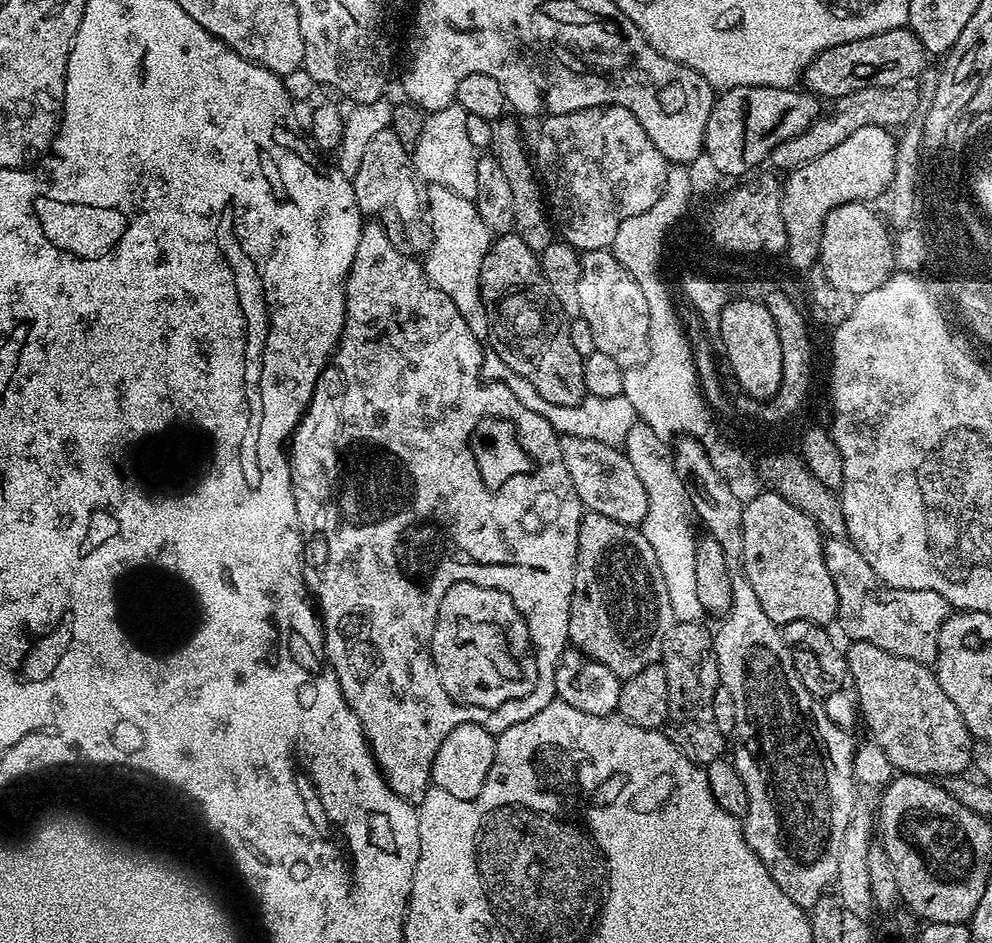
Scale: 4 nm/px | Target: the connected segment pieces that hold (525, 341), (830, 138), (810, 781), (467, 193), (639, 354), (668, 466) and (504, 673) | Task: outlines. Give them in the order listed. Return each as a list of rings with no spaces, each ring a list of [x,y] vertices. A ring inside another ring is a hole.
[[[500,234],[493,239],[480,275],[480,297],[484,311],[488,314],[487,335],[492,336],[491,351],[494,355],[502,358],[502,362],[506,362],[506,366],[510,366],[514,374],[531,382],[534,390],[538,390],[538,394],[542,394],[546,402],[554,402],[563,408],[579,409],[584,397],[589,395],[583,380],[585,357],[580,356],[578,350],[574,350],[574,342],[570,342],[569,317],[558,306],[542,274],[539,255],[532,252],[520,236]]]
[[[866,87],[862,90],[852,91],[848,95],[839,97],[832,112],[828,111],[814,121],[800,136],[793,140],[778,145],[769,156],[769,161],[778,168],[791,170],[799,168],[806,162],[813,161],[814,158],[821,157],[826,151],[838,146],[839,142],[844,142],[850,134],[862,129],[865,126],[884,127],[892,126],[892,104],[888,102],[888,91],[890,87]]]
[[[732,572],[730,586],[732,587],[732,605],[728,607],[728,611],[724,613],[719,621],[719,624],[721,623],[720,629],[715,629],[714,643],[721,685],[728,688],[730,694],[734,694],[734,706],[736,707],[736,731],[734,733],[736,756],[734,755],[734,763],[736,772],[740,775],[743,799],[748,799],[748,817],[743,817],[742,820],[744,837],[748,845],[752,847],[752,853],[767,866],[772,877],[780,883],[781,888],[784,889],[784,892],[787,893],[790,899],[795,904],[800,905],[801,908],[810,910],[816,905],[818,898],[825,895],[827,888],[824,887],[828,883],[831,885],[839,874],[839,855],[842,851],[842,842],[846,828],[850,823],[851,815],[854,814],[856,809],[856,798],[858,795],[856,777],[852,774],[854,743],[852,744],[851,738],[848,737],[851,735],[845,729],[834,726],[834,722],[825,719],[821,723],[822,725],[820,725],[812,721],[814,698],[806,690],[802,678],[798,678],[798,674],[794,670],[792,650],[787,643],[784,645],[784,636],[780,633],[783,631],[770,618],[766,618],[766,610],[762,610],[762,606],[758,602],[758,594],[754,594],[754,586],[750,586],[748,580],[740,580],[740,572]]]
[[[453,102],[437,112],[425,115],[422,138],[411,149],[412,166],[421,181],[428,184],[446,186],[446,190],[454,190],[454,194],[462,194],[462,198],[475,201],[478,194],[478,149],[470,142],[470,134],[466,131],[468,112]]]
[[[611,251],[585,252],[582,256],[582,267],[578,278],[578,306],[580,316],[590,322],[590,330],[594,330],[594,342],[596,350],[604,354],[610,354],[615,362],[618,362],[624,370],[642,366],[650,354],[650,306],[646,306],[646,294],[642,294],[642,286],[618,262]]]
[[[638,422],[630,430],[630,434],[626,434],[623,447],[629,453],[636,452],[634,463],[638,482],[644,484],[646,498],[650,502],[642,525],[644,536],[649,540],[650,546],[664,544],[668,548],[674,570],[678,572],[678,586],[682,588],[682,600],[688,600],[688,548],[690,556],[696,556],[698,540],[697,537],[692,537],[692,528],[688,525],[690,504],[686,499],[684,483],[676,477],[674,462],[670,459],[669,445],[664,445],[667,443],[662,442],[661,438],[658,434],[654,434],[654,430],[650,430],[650,426]]]
[[[460,580],[454,586],[450,586],[450,590],[446,590],[446,594],[438,606],[438,618],[434,622],[432,657],[434,658],[434,666],[438,670],[438,678],[442,682],[442,686],[446,686],[446,694],[450,694],[452,700],[464,705],[465,708],[473,710],[479,710],[479,708],[500,708],[503,704],[510,703],[511,700],[523,701],[530,694],[530,690],[534,690],[534,686],[536,685],[538,657],[532,647],[532,639],[528,633],[528,621],[525,613],[519,612],[507,594],[497,588],[487,588],[481,584]]]

